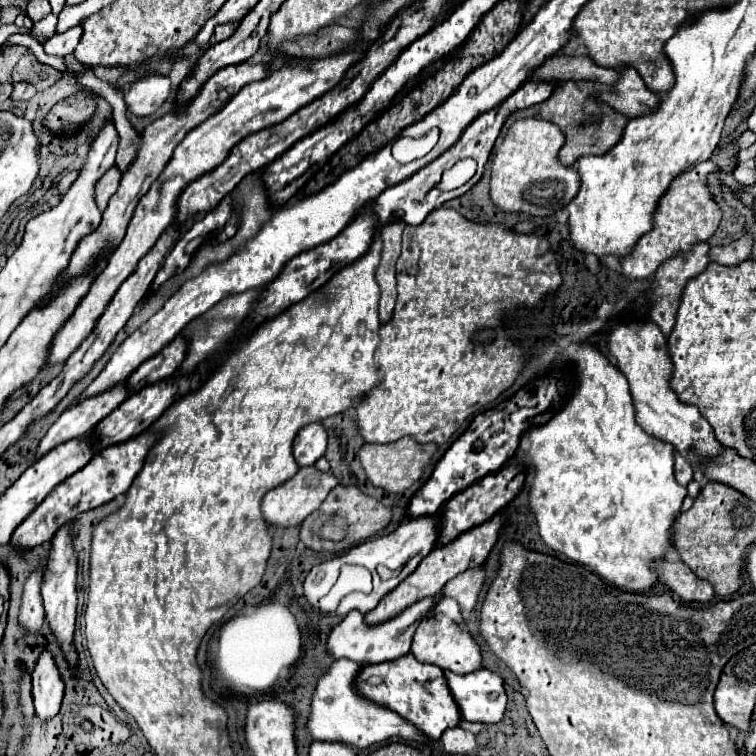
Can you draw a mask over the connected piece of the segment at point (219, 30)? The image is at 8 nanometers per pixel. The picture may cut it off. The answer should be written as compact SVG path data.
M238 22L218 24L218 26L216 26L216 30L214 30L214 36L216 36L216 40L218 40L218 42L222 42L222 40L230 38L230 36L234 34L234 30L236 30L236 28L238 28Z

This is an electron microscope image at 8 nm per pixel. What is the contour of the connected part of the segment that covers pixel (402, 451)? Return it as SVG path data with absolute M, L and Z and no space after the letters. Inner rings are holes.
M406 436L406 438L402 438L398 442L390 442L390 444L364 444L358 454L360 454L362 466L366 470L366 476L374 486L384 488L386 492L400 494L400 492L408 490L416 480L420 480L424 468L430 464L436 450L438 450L436 444L418 444L414 438Z

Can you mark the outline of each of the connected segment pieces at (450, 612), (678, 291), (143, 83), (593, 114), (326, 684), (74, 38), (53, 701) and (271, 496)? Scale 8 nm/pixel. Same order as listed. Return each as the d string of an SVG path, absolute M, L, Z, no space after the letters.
M444 598L440 600L430 614L422 620L422 624L418 626L414 640L412 640L412 654L420 660L420 662L430 662L440 666L442 670L452 670L456 674L470 674L478 668L482 668L482 652L478 642L472 638L472 634L468 632L458 602Z
M700 242L694 246L694 250L690 250L688 254L678 254L670 260L666 260L658 272L656 272L656 278L652 280L650 284L650 292L648 292L648 300L652 302L652 308L650 308L650 320L654 324L658 324L658 328L662 328L662 334L668 338L672 328L674 328L674 320L676 320L676 312L678 312L678 300L682 298L682 288L686 286L686 280L692 280L694 276L702 274L706 270L706 264L710 262L708 258L708 244L706 242Z
M150 74L130 86L130 90L124 94L124 102L128 106L128 112L132 112L138 118L144 118L152 116L168 98L168 94L170 94L168 76Z
M560 82L550 100L540 104L540 116L554 122L566 134L566 144L560 150L560 162L564 166L572 166L586 154L606 154L614 148L618 138L622 138L622 128L626 126L628 116L622 116L598 98L598 92L604 90L608 90L608 86L592 82Z
M336 660L330 670L320 678L312 698L312 714L308 720L308 732L314 736L314 740L344 742L356 748L368 748L372 744L388 742L394 738L404 742L428 744L430 738L426 738L422 730L398 716L394 710L362 698L362 694L356 690L356 676L364 666L366 664L354 664L352 660Z
M74 26L70 28L68 32L64 34L58 34L58 36L52 36L46 44L44 44L44 50L46 54L54 54L54 56L68 56L74 52L78 40L82 36L82 28L80 26Z
M44 650L32 672L32 694L34 694L34 708L42 720L50 720L58 710L64 696L64 682L60 678L58 666L50 650Z
M304 466L294 478L282 486L270 490L262 500L262 514L270 526L300 526L312 512L320 508L328 492L338 484L338 478L332 472L322 472L316 466Z

